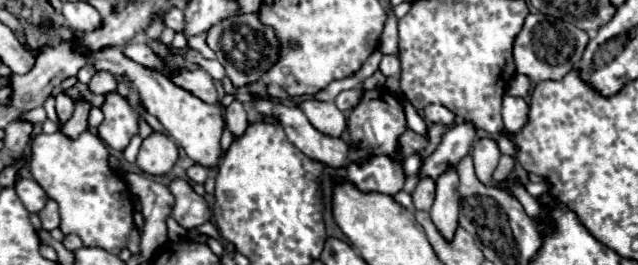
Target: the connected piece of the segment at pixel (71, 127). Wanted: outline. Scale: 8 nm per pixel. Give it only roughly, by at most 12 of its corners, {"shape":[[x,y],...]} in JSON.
{"shape":[[75,103],[75,113],[61,125],[61,133],[77,139],[87,129],[89,105]]}

